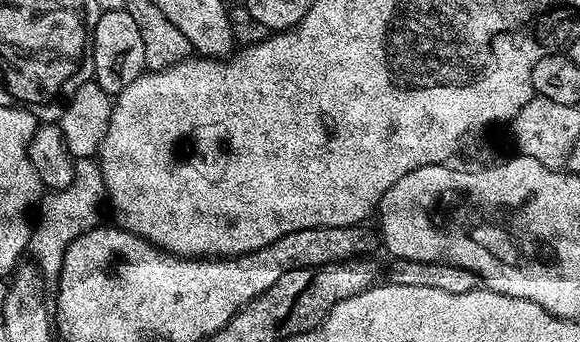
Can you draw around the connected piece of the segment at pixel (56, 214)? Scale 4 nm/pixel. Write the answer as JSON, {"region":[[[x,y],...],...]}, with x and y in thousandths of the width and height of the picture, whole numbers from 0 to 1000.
{"region":[[[134,462],[126,491],[129,512],[122,535],[116,541],[116,553],[79,567],[69,585],[67,614],[62,620],[50,690],[48,743],[52,749],[57,743],[55,766],[84,822],[97,819],[105,801],[109,751],[122,705],[129,705],[129,693],[150,681],[159,664],[176,649],[174,594],[178,605],[184,582],[172,474],[159,462]]]}

